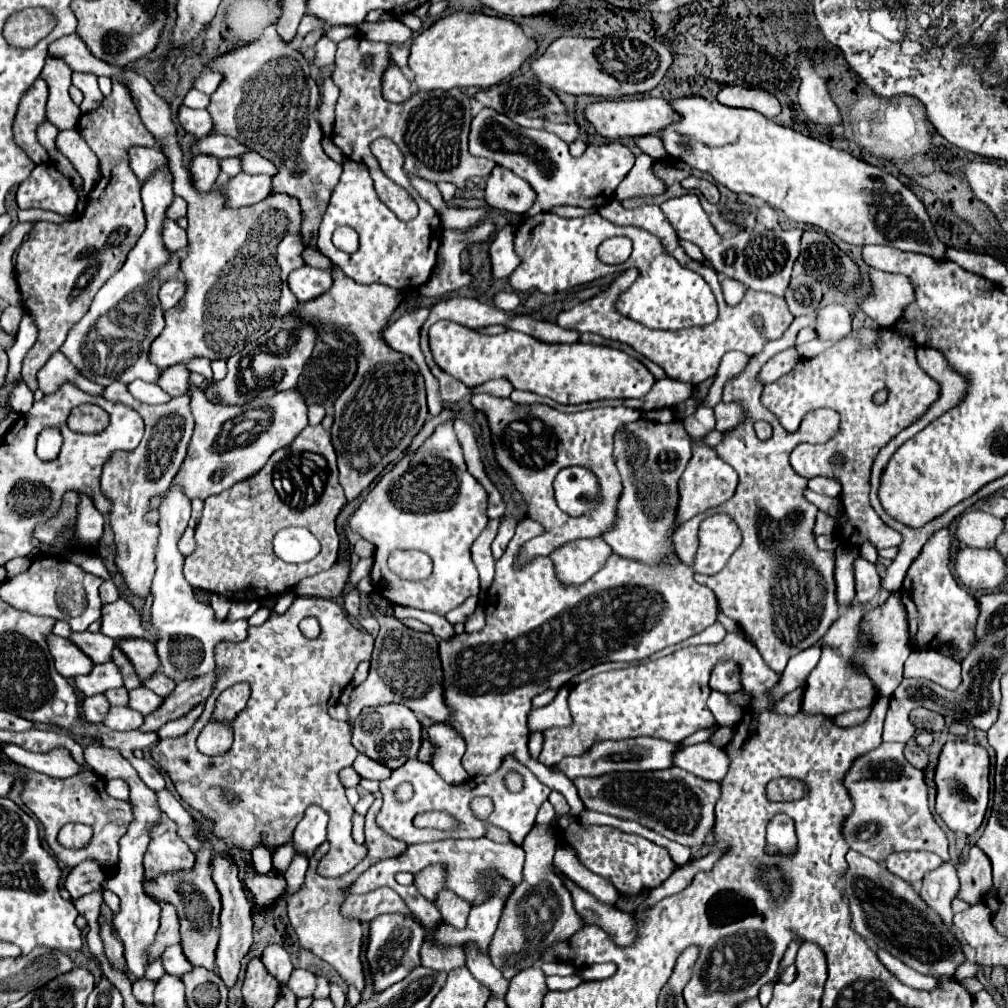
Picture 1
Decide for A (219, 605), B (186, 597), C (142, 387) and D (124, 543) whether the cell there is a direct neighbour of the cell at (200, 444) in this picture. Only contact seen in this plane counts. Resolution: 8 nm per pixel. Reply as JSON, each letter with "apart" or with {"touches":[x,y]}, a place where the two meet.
{"A":"apart","B":{"touches":[182,490]},"C":"apart","D":{"touches":[189,440]}}

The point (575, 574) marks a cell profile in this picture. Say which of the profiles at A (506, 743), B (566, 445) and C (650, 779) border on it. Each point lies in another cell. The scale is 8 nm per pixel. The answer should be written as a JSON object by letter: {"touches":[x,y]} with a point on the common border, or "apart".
{"A":{"touches":[580,583]},"B":{"touches":[574,541]},"C":"apart"}

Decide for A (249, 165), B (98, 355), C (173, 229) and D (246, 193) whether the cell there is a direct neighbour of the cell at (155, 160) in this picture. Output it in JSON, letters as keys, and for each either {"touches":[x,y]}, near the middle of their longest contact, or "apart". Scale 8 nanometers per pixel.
{"A":"apart","B":{"touches":[154,173]},"C":"apart","D":"apart"}

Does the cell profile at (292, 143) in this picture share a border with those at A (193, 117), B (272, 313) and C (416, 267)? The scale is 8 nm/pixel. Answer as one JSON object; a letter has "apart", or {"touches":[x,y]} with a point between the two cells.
{"A":{"touches":[211,119]},"B":{"touches":[302,216]},"C":{"touches":[327,205]}}

